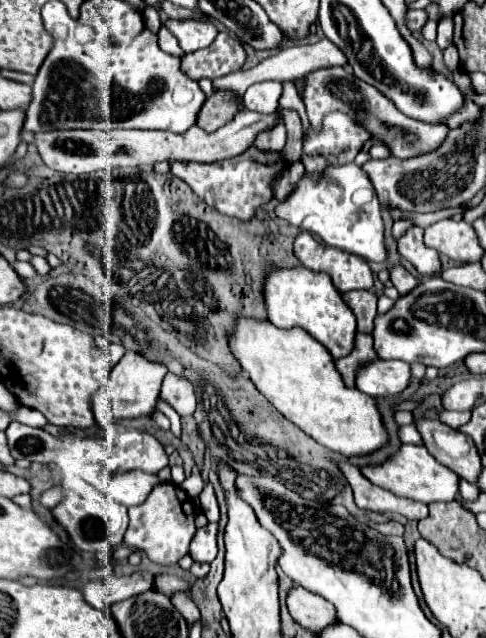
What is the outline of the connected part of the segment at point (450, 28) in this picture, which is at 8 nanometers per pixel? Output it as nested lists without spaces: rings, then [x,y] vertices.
[[[447,17],[438,22],[437,38],[440,50],[444,50],[452,44],[454,31],[453,17]]]

